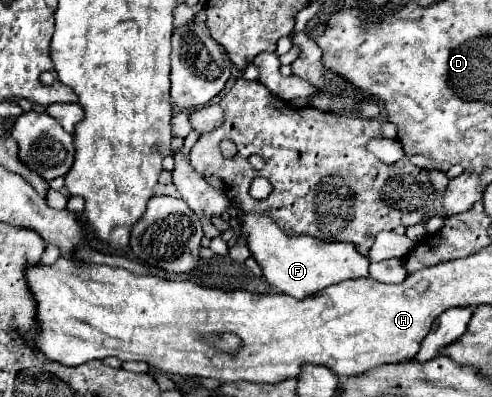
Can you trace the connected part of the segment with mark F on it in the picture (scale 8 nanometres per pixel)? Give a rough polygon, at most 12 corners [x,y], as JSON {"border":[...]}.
{"border":[[242,212],[240,240],[272,288],[306,298],[368,276],[352,244],[286,234]]}

